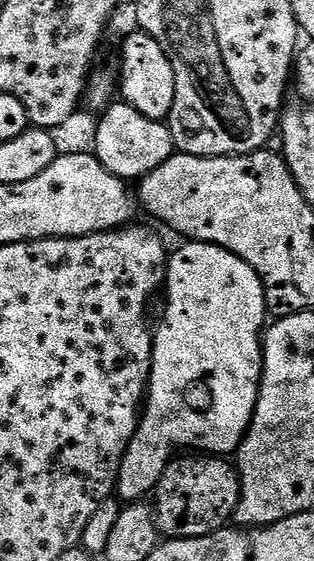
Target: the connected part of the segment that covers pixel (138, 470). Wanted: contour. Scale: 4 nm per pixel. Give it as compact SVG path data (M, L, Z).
M189 241L182 249L172 250L165 270L164 293L165 322L156 326L153 335L153 366L149 372L147 400L117 472L115 493L125 503L140 502L148 493L150 496L178 451L200 451L205 455L236 454L259 399L263 330L267 325L265 284L259 274L246 261L223 247L209 245L206 241Z

